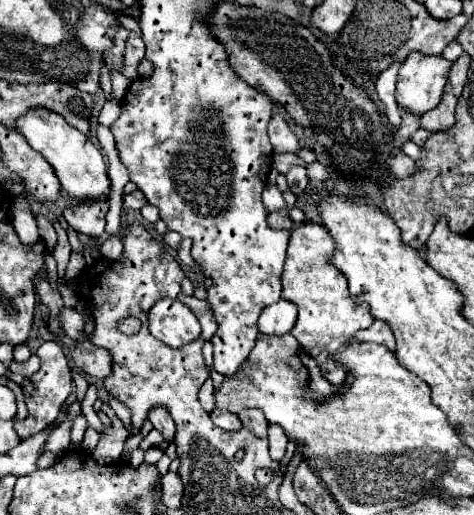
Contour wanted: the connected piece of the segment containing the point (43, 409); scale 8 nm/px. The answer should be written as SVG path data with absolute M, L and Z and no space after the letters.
M46 341L40 345L40 349L36 351L36 355L42 361L42 367L36 375L26 377L22 383L24 397L26 397L26 407L28 407L28 417L20 423L16 423L16 431L20 435L20 439L28 439L28 435L36 435L38 431L42 431L44 427L48 427L50 423L56 421L60 405L66 401L66 397L70 395L72 389L72 377L70 377L70 367L68 367L68 359L64 355L64 349L58 341Z

